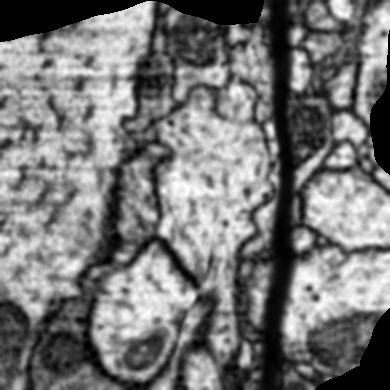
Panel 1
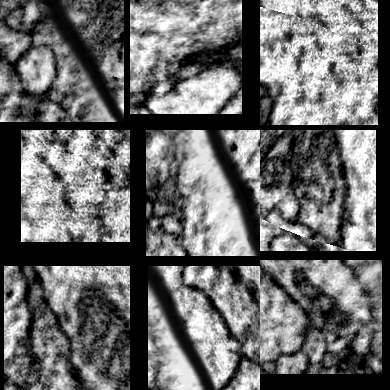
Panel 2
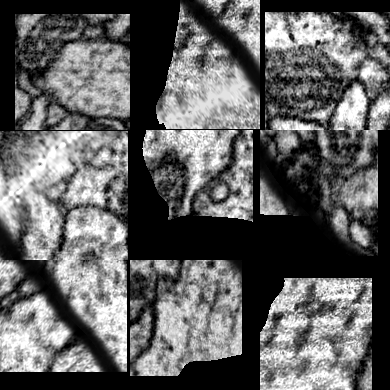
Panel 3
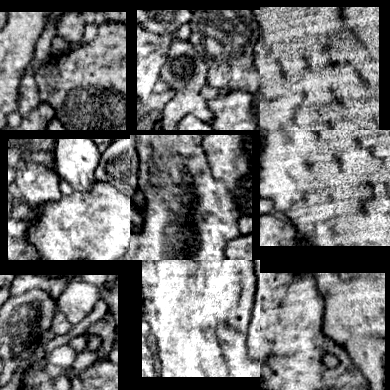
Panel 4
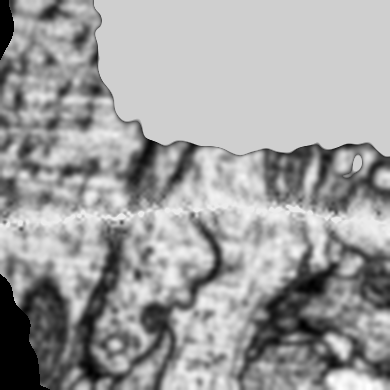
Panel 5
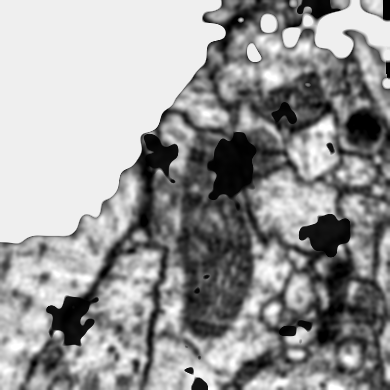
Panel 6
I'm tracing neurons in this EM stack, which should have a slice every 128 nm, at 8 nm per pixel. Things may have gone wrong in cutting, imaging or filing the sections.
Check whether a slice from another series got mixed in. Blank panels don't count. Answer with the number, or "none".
none

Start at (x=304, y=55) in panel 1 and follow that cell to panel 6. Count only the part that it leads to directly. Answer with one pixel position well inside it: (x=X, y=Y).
(x=314, y=151)

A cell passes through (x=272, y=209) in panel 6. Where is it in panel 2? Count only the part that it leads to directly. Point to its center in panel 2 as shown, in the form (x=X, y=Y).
(x=260, y=325)

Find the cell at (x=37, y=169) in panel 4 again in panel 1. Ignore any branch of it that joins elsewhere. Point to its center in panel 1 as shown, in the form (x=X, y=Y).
(x=343, y=156)

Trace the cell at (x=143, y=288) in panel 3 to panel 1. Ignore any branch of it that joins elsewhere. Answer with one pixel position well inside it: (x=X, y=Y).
(x=149, y=302)

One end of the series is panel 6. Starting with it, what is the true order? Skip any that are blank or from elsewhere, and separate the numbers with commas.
6, 4, 3, 5, 2, 1

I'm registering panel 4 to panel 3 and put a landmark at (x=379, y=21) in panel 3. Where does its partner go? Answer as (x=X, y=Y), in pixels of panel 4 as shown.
(x=24, y=58)

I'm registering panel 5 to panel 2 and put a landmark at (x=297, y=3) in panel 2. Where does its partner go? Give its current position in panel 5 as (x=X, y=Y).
(x=109, y=123)

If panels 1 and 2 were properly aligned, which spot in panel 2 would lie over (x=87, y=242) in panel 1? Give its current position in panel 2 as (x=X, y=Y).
(x=265, y=56)

